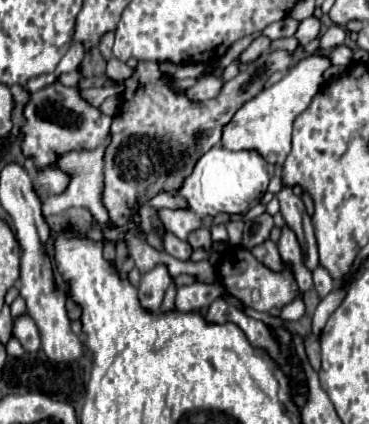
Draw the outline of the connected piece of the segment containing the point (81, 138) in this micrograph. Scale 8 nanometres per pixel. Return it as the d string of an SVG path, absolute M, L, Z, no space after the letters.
M61 82L33 92L23 108L23 118L25 124L21 126L21 152L27 158L33 158L37 170L51 166L65 152L97 148L109 134L113 122L111 116L103 114L97 106L91 106L77 86L63 86Z

